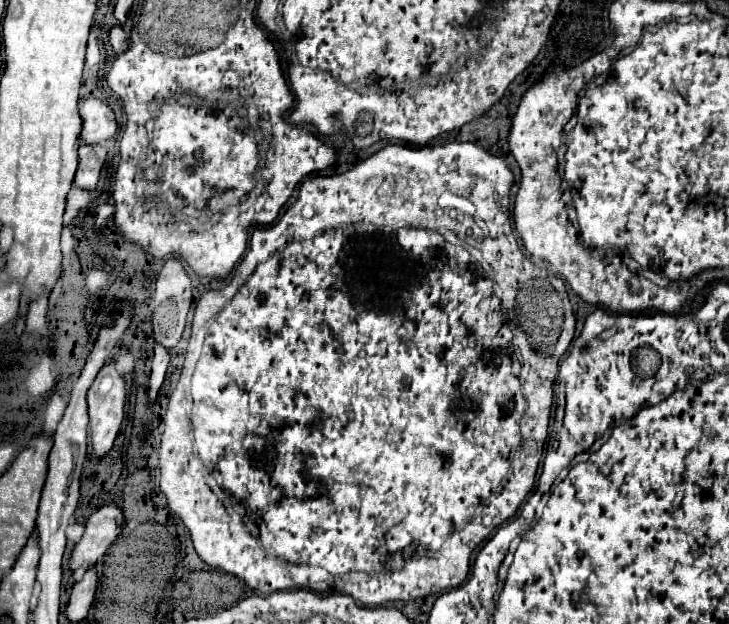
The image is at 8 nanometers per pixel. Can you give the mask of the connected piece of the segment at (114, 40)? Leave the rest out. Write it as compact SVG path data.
M115 25L109 31L109 43L115 53L123 53L123 49L127 49L127 45L129 45L129 35L119 25Z

